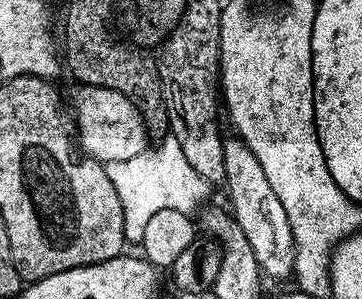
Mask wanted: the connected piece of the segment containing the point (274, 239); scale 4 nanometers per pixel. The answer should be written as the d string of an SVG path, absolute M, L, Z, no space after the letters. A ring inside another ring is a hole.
M230 135L223 140L225 188L230 188L230 205L234 222L244 231L244 239L248 239L248 247L252 247L252 255L256 255L256 263L263 274L270 277L289 278L294 272L294 240L292 227L288 223L288 215L284 215L284 206L276 199L276 191L268 184L268 175L252 155L245 141Z

